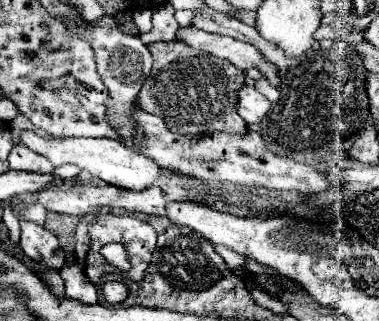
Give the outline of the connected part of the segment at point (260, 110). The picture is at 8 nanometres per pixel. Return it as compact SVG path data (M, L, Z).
M244 85L238 91L238 115L248 125L260 123L268 111L270 111L270 101L262 93L258 93L254 87Z

